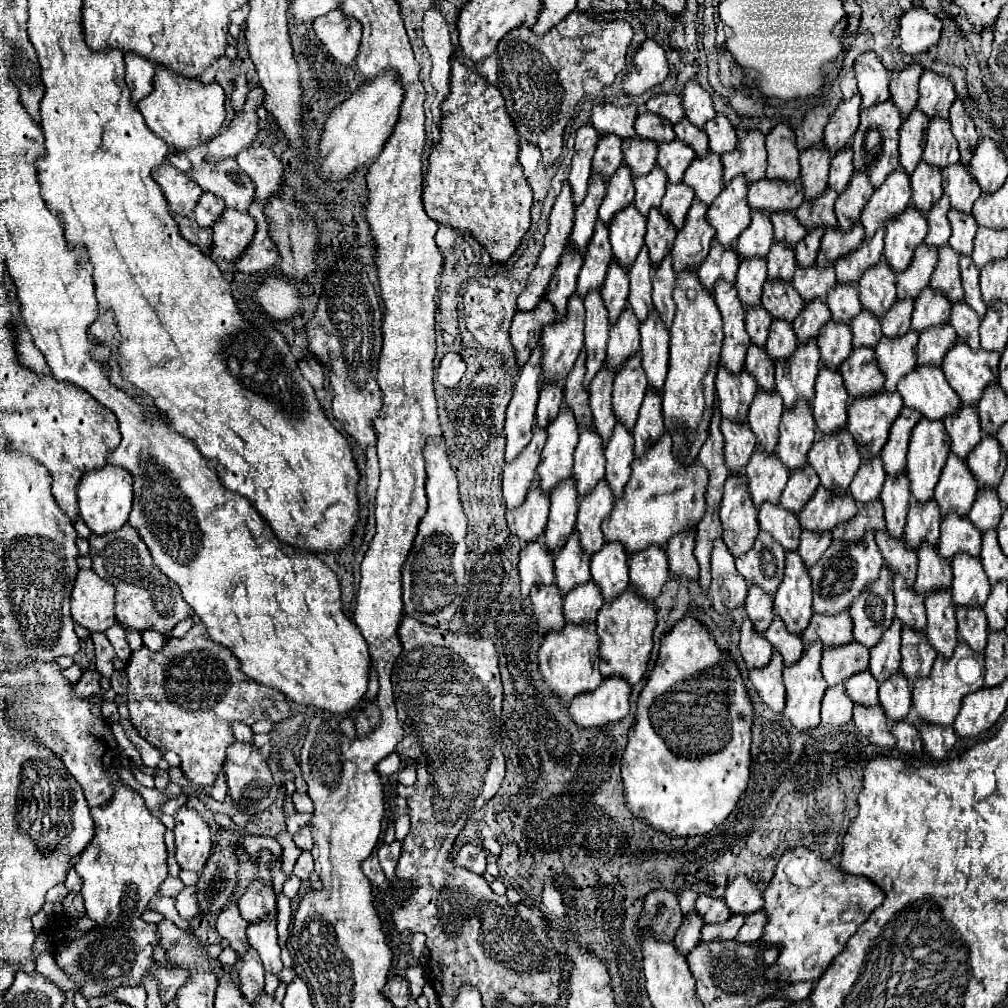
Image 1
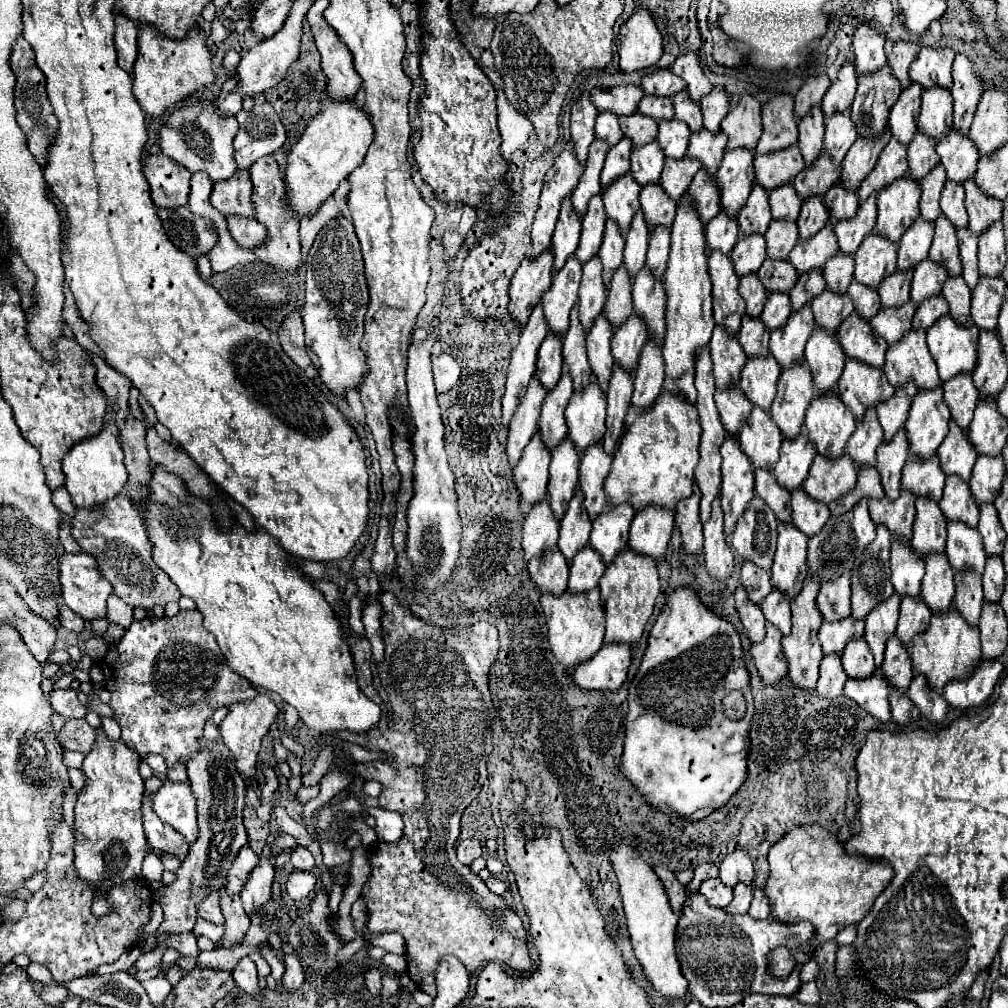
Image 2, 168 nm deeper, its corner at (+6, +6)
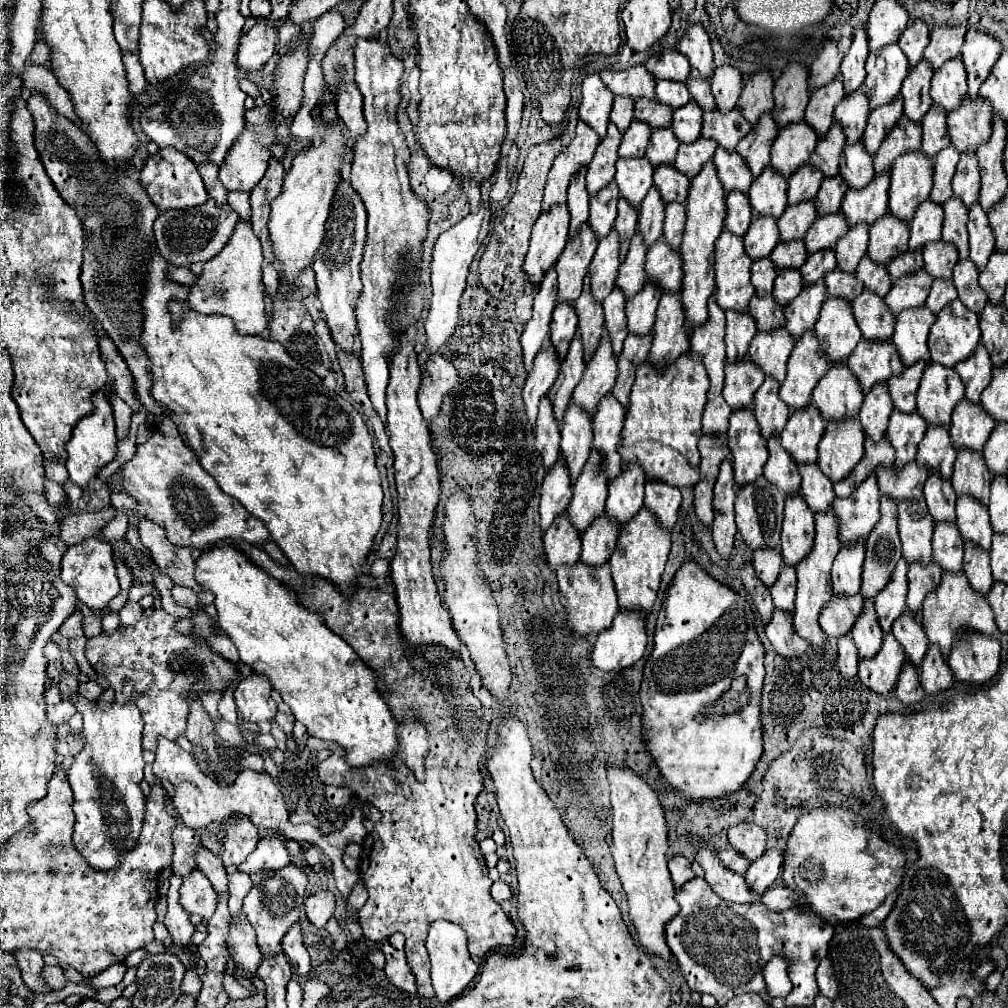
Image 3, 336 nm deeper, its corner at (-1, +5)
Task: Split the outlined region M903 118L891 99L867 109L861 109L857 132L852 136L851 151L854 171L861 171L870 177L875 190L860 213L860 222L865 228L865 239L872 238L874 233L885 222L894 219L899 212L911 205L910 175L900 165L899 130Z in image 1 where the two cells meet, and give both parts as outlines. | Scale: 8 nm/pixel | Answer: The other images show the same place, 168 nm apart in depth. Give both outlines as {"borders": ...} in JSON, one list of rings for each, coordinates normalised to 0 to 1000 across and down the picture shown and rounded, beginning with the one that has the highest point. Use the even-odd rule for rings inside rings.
{"borders":[[[[884,98],[853,110],[851,128],[844,140],[847,170],[859,172],[867,187],[874,186],[879,176],[892,167],[892,129],[895,121],[891,106],[888,106]]],[[[892,164],[892,167],[879,176],[874,186],[868,187],[853,211],[853,220],[858,226],[858,237],[865,236],[868,230],[878,225],[878,220],[887,217],[887,214],[898,209],[904,202],[903,174]]]]}

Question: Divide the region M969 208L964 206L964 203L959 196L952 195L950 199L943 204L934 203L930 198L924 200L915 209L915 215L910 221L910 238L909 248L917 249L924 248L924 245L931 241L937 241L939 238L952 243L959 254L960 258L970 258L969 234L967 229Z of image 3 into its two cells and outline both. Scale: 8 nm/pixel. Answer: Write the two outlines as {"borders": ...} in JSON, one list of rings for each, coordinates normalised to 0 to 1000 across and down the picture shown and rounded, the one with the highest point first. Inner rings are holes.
{"borders":[[[[944,193],[935,202],[937,219],[935,224],[935,237],[944,241],[952,256],[962,256],[961,232],[959,227],[961,206],[951,194]]],[[[923,196],[913,201],[903,219],[902,246],[917,246],[920,241],[935,236],[936,219],[935,202],[927,201]]]]}

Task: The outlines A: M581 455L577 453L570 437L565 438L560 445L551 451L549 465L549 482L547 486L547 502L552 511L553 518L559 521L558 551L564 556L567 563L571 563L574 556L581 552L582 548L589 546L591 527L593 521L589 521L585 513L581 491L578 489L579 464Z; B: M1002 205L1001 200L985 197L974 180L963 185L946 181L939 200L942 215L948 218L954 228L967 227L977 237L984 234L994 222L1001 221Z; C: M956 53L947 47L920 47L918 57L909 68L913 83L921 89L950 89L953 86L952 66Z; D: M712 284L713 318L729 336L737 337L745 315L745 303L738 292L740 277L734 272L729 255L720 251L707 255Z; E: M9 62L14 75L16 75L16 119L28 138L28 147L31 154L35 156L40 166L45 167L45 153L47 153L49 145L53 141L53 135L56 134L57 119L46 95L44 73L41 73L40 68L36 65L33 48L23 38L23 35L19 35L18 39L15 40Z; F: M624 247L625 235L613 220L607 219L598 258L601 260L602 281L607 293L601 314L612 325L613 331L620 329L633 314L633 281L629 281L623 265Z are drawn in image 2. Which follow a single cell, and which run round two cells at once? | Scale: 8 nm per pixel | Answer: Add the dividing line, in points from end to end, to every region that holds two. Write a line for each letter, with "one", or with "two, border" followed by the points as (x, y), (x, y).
A: two, border (577, 487), (567, 503), (560, 521)
B: two, border (963, 184), (964, 206), (968, 219), (967, 227)
C: one
D: one
E: one
F: two, border (622, 264), (611, 277), (607, 293)

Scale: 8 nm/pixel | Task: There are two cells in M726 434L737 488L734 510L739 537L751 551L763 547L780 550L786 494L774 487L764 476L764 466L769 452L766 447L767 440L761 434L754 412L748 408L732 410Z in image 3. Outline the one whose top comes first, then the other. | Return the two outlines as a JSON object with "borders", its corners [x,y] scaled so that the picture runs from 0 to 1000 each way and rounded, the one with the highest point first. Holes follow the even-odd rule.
{"borders":[[[[742,405],[726,407],[720,431],[732,485],[758,471],[758,462],[763,453],[761,437],[755,431],[748,409]]],[[[754,471],[747,479],[737,481],[730,486],[728,506],[731,526],[733,533],[745,547],[757,543],[774,546],[779,492],[780,490],[768,483],[758,471]]]]}

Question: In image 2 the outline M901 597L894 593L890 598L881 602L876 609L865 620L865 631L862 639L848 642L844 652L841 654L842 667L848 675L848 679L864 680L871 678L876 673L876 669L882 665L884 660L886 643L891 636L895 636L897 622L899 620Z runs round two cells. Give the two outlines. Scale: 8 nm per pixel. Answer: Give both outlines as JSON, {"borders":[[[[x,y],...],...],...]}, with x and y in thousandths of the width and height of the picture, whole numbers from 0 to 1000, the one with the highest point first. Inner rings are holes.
{"borders":[[[[887,588],[883,593],[874,597],[858,615],[857,636],[866,649],[870,663],[877,655],[879,638],[888,631],[892,615],[894,592]]],[[[857,632],[841,637],[834,649],[834,657],[841,674],[857,675],[864,673],[871,664]]]]}

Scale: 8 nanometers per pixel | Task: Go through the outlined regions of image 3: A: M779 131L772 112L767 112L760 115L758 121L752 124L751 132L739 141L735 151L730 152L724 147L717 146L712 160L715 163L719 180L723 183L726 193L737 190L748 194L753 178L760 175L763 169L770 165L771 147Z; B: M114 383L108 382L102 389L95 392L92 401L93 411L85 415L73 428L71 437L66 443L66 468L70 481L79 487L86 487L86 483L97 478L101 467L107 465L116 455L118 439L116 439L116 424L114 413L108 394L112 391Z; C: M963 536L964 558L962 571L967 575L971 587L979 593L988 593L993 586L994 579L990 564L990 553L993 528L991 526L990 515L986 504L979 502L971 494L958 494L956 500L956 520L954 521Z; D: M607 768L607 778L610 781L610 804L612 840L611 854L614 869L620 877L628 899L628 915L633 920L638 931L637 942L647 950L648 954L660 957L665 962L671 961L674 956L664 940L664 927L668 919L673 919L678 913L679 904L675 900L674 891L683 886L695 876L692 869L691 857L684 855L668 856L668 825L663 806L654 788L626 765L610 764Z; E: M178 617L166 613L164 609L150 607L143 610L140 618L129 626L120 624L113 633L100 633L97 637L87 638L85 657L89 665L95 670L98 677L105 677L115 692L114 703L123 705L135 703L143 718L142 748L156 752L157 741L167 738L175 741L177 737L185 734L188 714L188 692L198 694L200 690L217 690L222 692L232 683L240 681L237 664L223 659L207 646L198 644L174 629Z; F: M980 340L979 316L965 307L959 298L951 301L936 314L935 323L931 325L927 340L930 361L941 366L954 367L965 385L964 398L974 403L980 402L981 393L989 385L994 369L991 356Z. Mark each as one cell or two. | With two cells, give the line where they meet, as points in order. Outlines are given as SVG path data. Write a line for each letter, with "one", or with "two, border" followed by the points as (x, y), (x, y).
A: two, border (735, 150), (742, 156), (753, 177)
B: one
C: two, border (965, 541), (970, 539), (988, 550)
D: two, border (669, 857), (667, 859), (667, 867), (671, 882), (675, 888)
E: one
F: two, border (980, 343), (968, 356), (959, 360), (953, 366)

